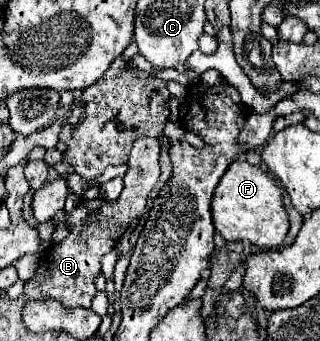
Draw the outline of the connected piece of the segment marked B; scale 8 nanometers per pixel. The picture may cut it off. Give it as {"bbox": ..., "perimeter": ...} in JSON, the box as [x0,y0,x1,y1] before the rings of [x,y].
{"bbox":[23,136,161,308],"perimeter":[[[145,136],[133,144],[128,161],[131,170],[128,170],[123,178],[123,192],[117,200],[111,202],[103,198],[95,198],[95,200],[83,198],[75,206],[75,210],[71,210],[69,214],[61,210],[57,212],[57,216],[53,216],[53,226],[55,228],[65,226],[69,234],[65,236],[65,240],[53,244],[51,250],[47,250],[41,256],[37,272],[25,284],[25,290],[23,290],[25,298],[31,298],[31,300],[55,298],[67,308],[75,308],[75,306],[91,308],[91,300],[97,294],[95,278],[101,272],[103,254],[115,248],[115,244],[125,234],[133,218],[143,216],[149,192],[155,188],[159,180],[159,174],[161,174],[159,172],[159,150],[161,148],[159,147],[161,146],[157,138],[145,138]]]}

